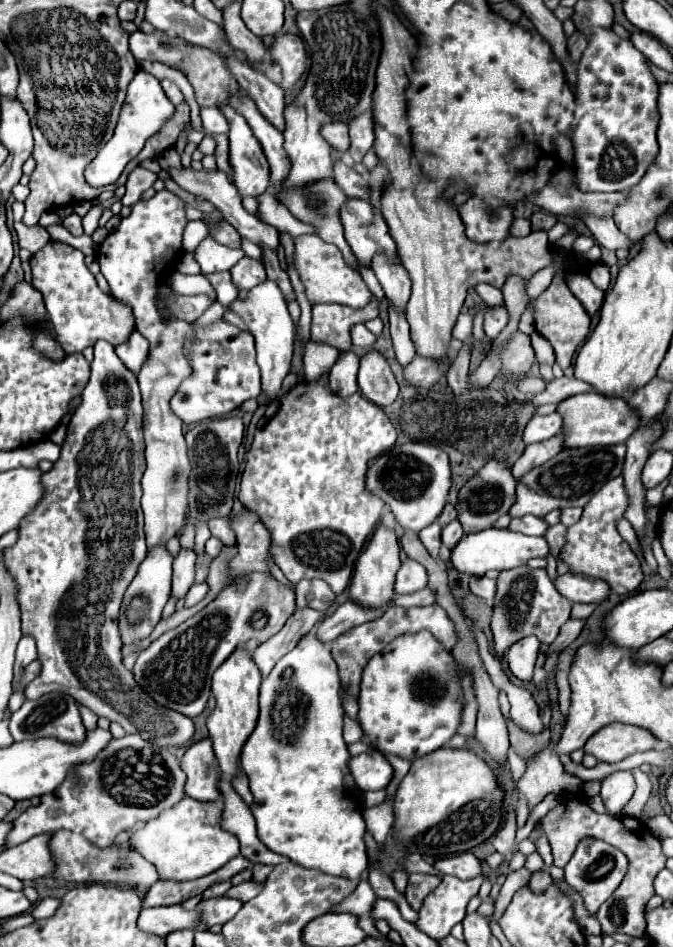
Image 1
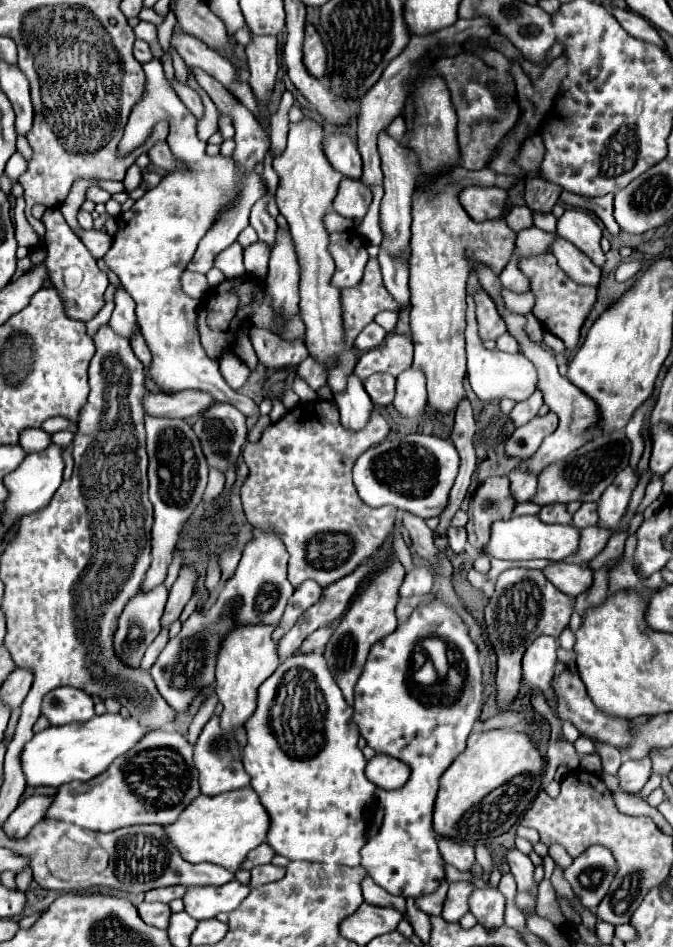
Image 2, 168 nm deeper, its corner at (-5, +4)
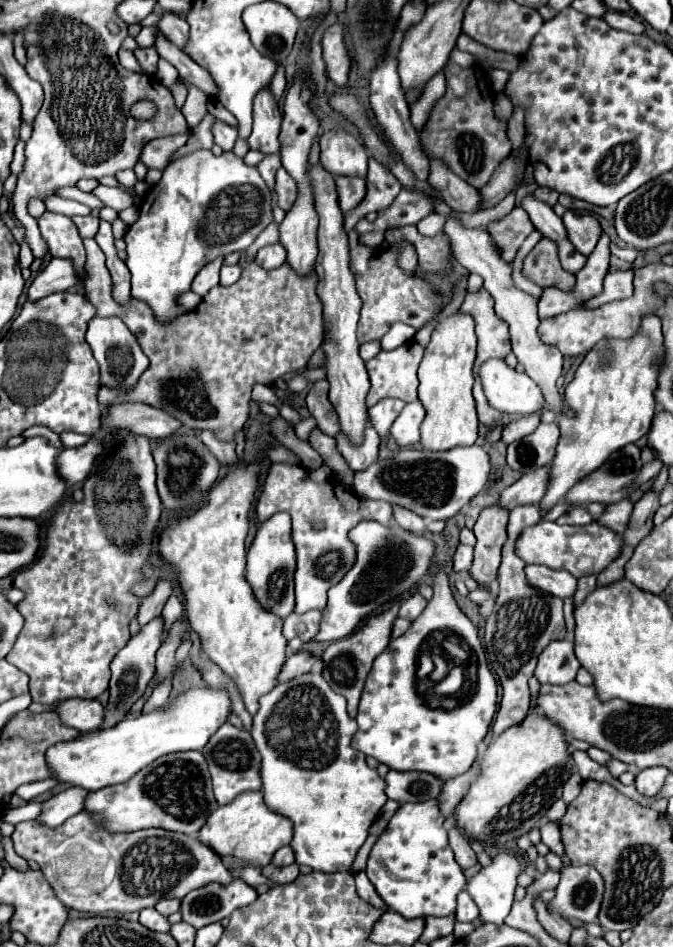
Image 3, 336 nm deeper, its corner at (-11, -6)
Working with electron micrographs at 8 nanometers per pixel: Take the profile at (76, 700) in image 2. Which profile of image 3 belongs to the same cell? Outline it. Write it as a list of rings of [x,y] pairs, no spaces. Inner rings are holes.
[[[71,698],[71,700],[65,700],[57,708],[57,712],[63,724],[69,724],[79,732],[93,732],[101,726],[101,720],[103,720],[103,706],[97,700]]]

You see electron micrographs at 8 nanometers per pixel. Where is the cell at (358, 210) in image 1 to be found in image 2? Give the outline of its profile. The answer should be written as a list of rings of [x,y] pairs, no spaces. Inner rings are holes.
[[[351,178],[341,180],[339,192],[333,200],[335,212],[357,222],[367,214],[369,204],[371,204],[371,192],[361,180],[351,180]]]

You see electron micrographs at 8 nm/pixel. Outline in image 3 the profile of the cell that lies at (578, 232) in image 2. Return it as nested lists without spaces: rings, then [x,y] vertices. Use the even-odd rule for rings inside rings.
[[[565,210],[563,226],[575,250],[583,256],[589,256],[601,236],[599,222],[591,214],[575,214],[575,210]]]

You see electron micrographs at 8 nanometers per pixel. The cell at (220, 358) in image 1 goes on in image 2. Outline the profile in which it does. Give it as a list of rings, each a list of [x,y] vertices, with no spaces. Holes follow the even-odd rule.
[[[183,390],[177,394],[159,394],[149,392],[145,396],[145,412],[147,414],[163,414],[167,418],[189,418],[207,410],[215,398],[203,390]]]

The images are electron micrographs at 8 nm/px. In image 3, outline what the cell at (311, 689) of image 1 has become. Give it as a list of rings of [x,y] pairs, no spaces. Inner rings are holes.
[[[305,674],[295,680],[277,684],[261,696],[259,712],[253,718],[253,740],[261,752],[261,778],[265,804],[293,820],[295,860],[301,866],[311,866],[321,872],[345,872],[351,868],[357,850],[367,838],[369,826],[377,820],[377,812],[387,802],[385,782],[365,762],[363,752],[353,750],[351,738],[357,732],[357,722],[345,710],[345,698],[335,694],[321,674]]]

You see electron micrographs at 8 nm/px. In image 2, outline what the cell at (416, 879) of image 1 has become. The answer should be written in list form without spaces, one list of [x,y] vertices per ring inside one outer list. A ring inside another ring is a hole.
[[[441,880],[439,888],[437,888],[435,892],[425,894],[425,896],[419,896],[419,898],[415,900],[417,908],[423,910],[425,914],[435,914],[435,916],[439,916],[439,910],[441,910],[441,906],[443,906],[443,898],[445,898],[445,894],[447,894],[447,886],[449,886],[449,882],[447,882],[447,880]]]

